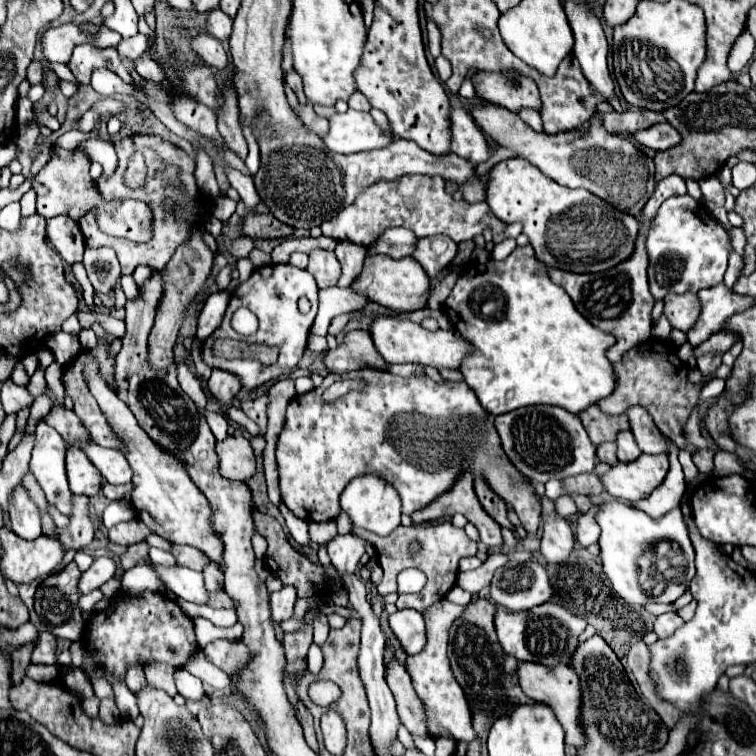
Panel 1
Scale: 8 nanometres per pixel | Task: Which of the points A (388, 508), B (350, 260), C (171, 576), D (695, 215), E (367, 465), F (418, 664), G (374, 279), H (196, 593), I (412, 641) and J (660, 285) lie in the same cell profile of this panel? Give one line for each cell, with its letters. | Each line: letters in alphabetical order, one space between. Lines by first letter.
A
B
C H
D J
E
F
G
I

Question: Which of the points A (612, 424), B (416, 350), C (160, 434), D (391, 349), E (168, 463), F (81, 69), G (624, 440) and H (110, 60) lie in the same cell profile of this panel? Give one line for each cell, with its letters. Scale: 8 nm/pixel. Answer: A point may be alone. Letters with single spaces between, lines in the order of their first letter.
A
B D
C
E
F H
G

